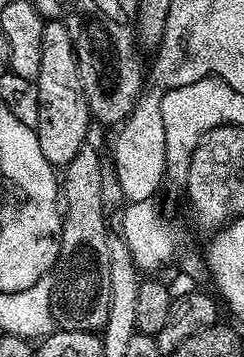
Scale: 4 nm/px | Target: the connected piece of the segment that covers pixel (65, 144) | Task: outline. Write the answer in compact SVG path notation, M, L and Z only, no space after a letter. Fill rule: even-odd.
M46 21L36 83L39 92L39 124L35 129L39 148L43 148L43 156L47 156L54 168L63 168L68 162L75 160L75 152L79 152L86 145L91 123L87 96L79 80L77 57L64 21Z

